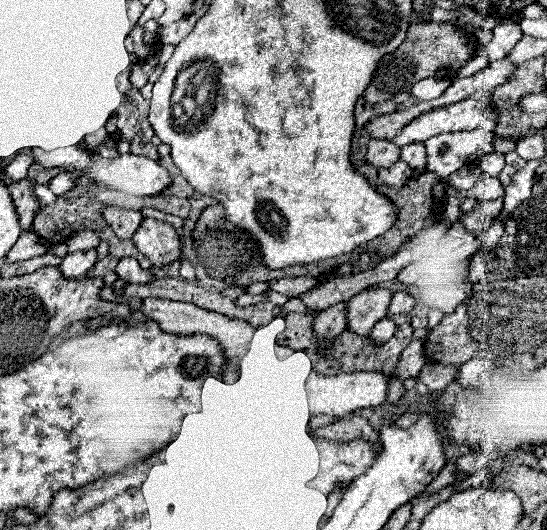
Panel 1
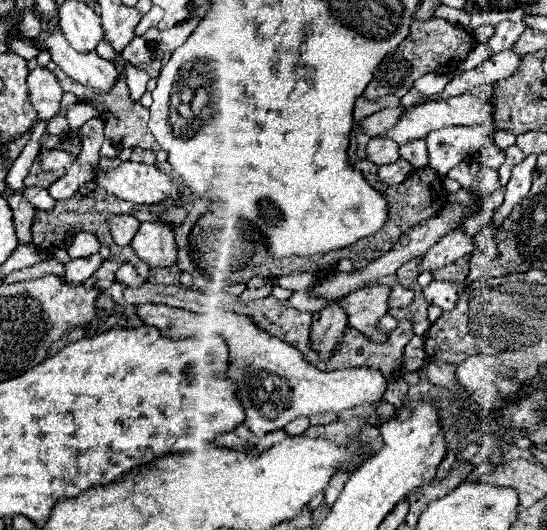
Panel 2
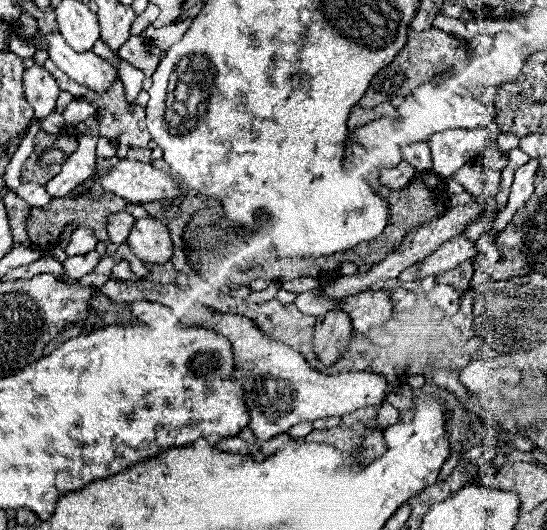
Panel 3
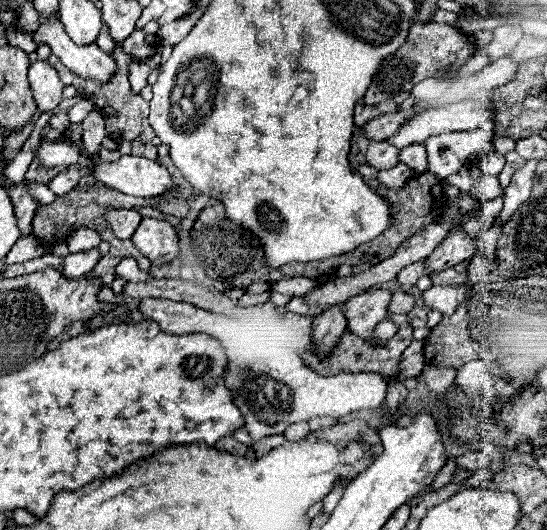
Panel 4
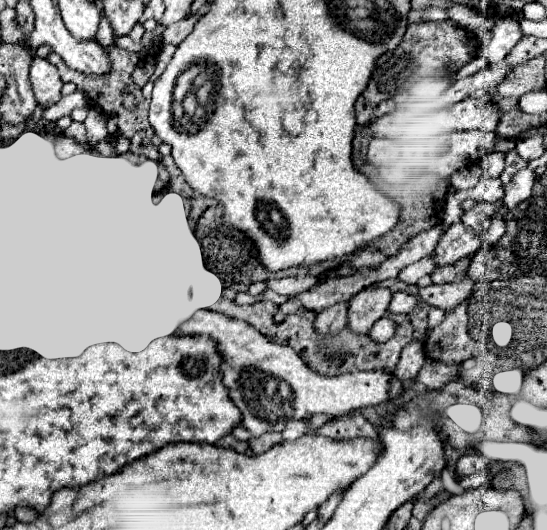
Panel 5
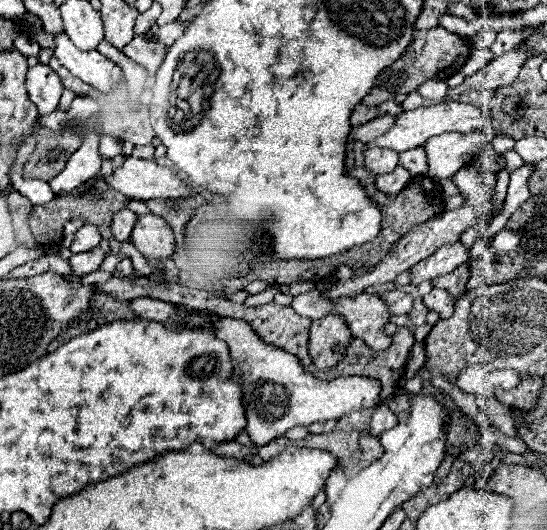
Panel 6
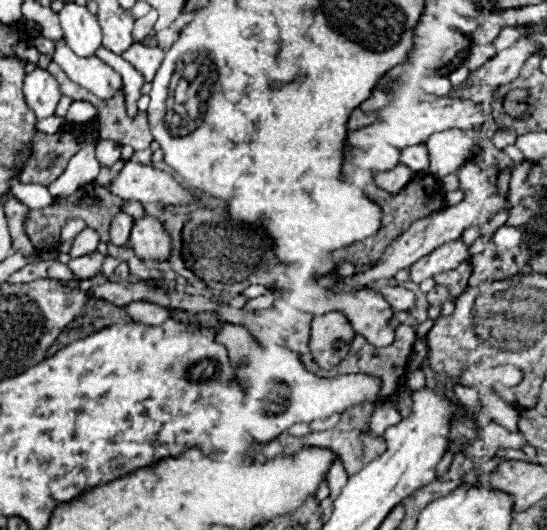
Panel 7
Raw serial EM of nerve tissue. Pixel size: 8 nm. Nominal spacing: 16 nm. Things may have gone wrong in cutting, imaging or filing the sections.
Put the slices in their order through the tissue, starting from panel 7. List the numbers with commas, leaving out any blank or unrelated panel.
7, 6, 3, 2, 4, 1, 5

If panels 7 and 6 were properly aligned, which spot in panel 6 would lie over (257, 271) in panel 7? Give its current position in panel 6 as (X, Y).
(259, 267)

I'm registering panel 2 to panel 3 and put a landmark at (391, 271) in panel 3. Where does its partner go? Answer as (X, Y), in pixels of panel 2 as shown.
(387, 268)

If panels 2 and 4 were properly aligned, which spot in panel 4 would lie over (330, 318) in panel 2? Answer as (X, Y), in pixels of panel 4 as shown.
(330, 324)

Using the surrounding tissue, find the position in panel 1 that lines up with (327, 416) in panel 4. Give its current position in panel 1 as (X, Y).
(327, 416)

